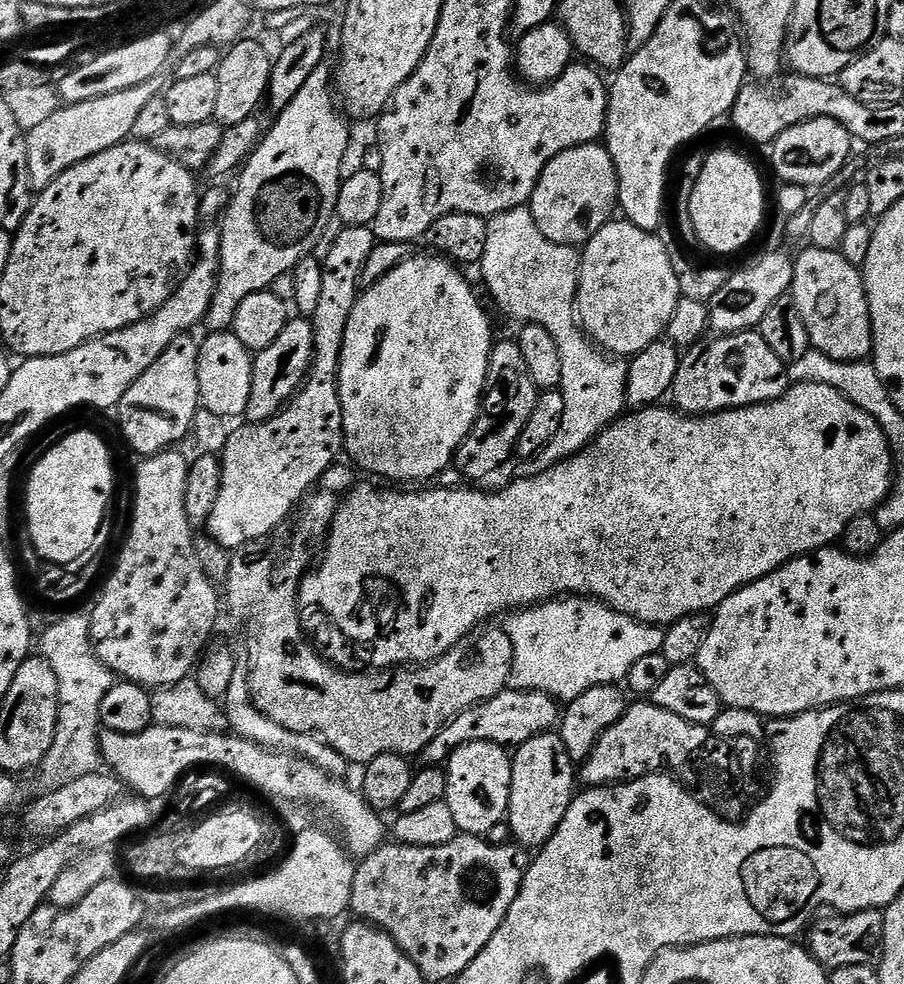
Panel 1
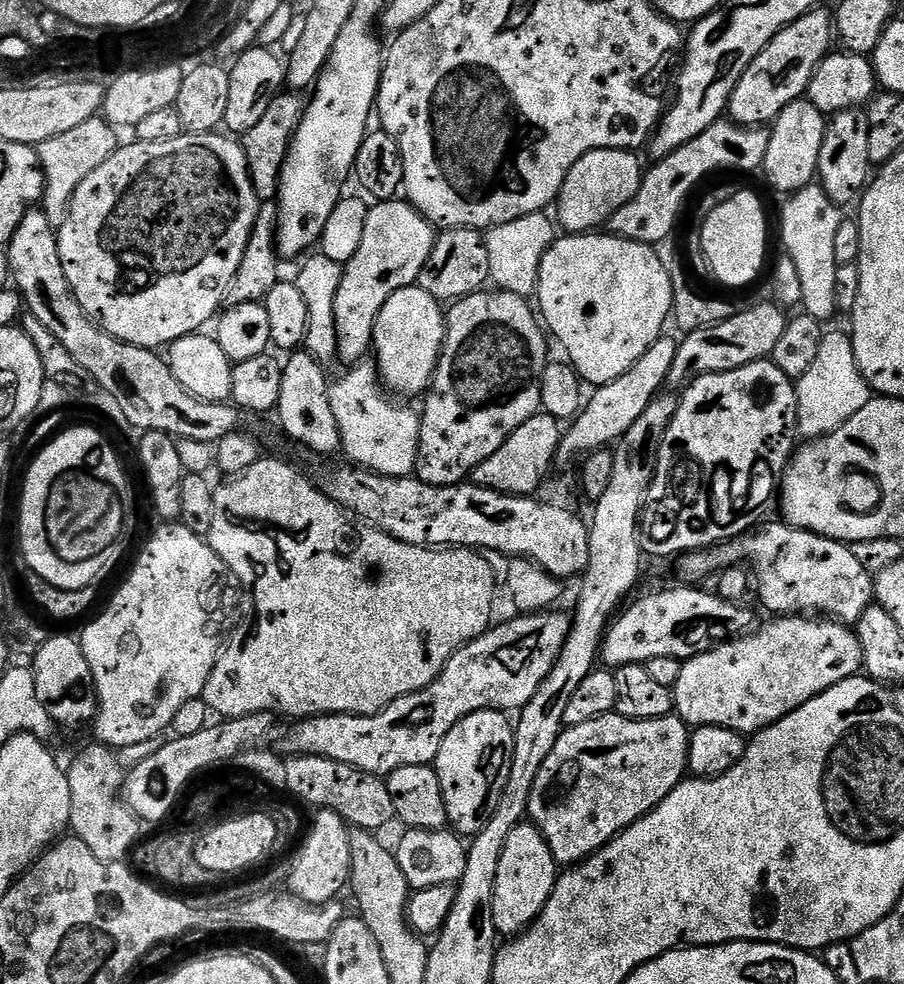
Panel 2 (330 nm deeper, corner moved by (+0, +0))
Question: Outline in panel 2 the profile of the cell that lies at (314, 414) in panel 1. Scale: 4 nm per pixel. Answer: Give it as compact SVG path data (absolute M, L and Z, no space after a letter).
M393 198L390 200L381 200L373 203L366 214L366 230L362 233L362 243L358 245L358 250L354 254L354 258L350 258L350 262L344 265L344 273L342 274L342 282L338 282L338 294L334 294L334 330L336 331L336 355L342 361L345 360L345 365L351 366L359 364L365 359L364 356L369 355L372 348L372 331L376 325L378 314L382 310L382 306L386 306L386 302L390 298L390 294L394 294L403 288L413 287L419 281L422 270L426 266L426 262L432 253L432 247L436 241L437 233L434 231L433 225L429 224L428 219L424 217L412 204L409 204L407 199Z

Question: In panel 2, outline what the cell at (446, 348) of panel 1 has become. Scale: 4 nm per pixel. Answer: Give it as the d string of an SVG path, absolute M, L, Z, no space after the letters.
M413 286L390 294L372 331L376 371L380 373L383 387L389 393L400 398L420 398L427 393L432 386L432 375L440 361L440 352L444 348L445 323L446 312L441 301L426 294L426 290Z

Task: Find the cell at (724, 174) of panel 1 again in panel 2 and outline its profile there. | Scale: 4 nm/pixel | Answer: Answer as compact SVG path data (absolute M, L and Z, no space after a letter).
M736 192L724 200L704 220L700 228L700 248L710 271L728 288L744 288L760 276L768 252L768 216L764 204L752 192Z

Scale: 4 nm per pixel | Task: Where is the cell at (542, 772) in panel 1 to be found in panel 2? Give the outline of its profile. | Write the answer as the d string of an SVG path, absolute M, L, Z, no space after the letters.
M530 822L514 826L506 846L502 846L502 858L498 858L498 878L494 878L494 902L492 917L497 933L511 938L525 932L540 917L550 894L556 885L558 865L546 838Z

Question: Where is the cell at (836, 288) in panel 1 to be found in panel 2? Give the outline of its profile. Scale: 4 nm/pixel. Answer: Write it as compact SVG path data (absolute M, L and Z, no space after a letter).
M813 182L807 188L791 193L780 216L780 232L784 235L783 251L798 266L798 279L802 282L800 304L803 311L821 322L838 316L834 290L838 278L838 265L834 258L834 237L842 219L841 209Z

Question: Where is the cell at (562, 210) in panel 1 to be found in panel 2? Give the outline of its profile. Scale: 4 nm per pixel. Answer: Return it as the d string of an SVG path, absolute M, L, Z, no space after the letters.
M603 148L590 150L590 154L578 158L578 162L570 166L570 174L566 174L566 182L562 182L562 190L554 201L554 216L559 227L568 234L588 234L599 229L596 228L599 224L607 225L612 215L638 194L645 169L640 168L636 156L639 155L627 148Z

